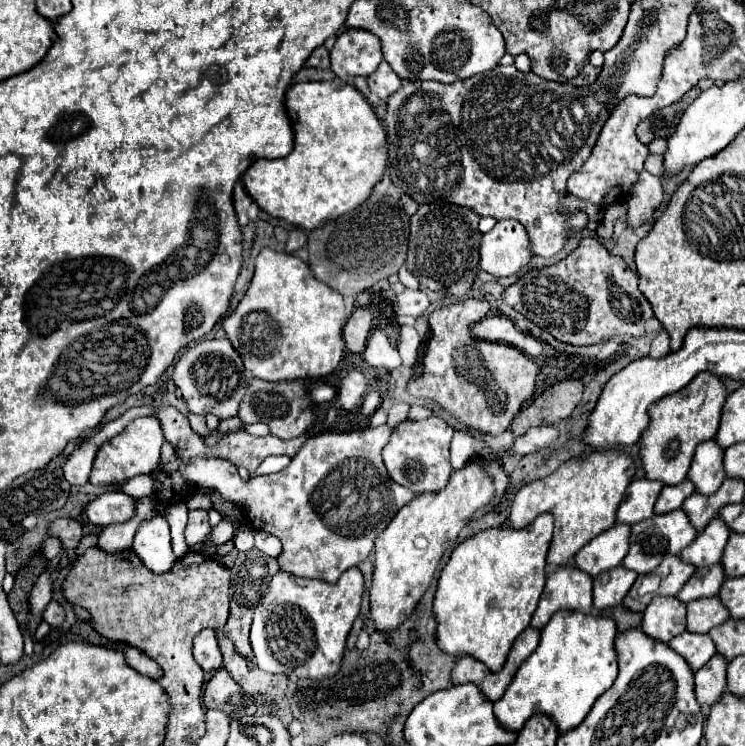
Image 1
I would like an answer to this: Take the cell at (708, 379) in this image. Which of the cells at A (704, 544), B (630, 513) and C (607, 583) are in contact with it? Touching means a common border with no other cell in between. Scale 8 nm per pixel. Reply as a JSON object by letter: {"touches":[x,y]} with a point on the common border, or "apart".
{"A":"apart","B":{"touches":[655,479]},"C":"apart"}

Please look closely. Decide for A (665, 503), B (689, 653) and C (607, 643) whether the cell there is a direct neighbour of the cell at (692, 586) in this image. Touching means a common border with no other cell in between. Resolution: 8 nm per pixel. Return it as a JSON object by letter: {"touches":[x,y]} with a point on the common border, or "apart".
{"A":"apart","B":"apart","C":"apart"}

